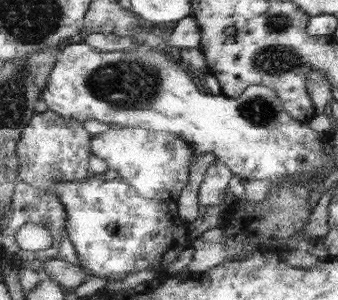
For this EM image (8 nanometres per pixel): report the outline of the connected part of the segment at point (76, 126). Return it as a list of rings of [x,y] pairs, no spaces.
[[[52,110],[37,113],[30,120],[28,127],[24,129],[20,142],[17,144],[16,155],[18,155],[20,161],[20,168],[18,168],[19,179],[30,182],[30,185],[35,185],[34,187],[38,187],[42,191],[48,191],[54,197],[60,197],[58,196],[57,186],[60,180],[63,182],[80,181],[92,175],[90,163],[88,163],[93,154],[91,150],[92,139],[93,137],[88,133],[88,129],[84,127],[81,121],[62,117],[59,113]]]

